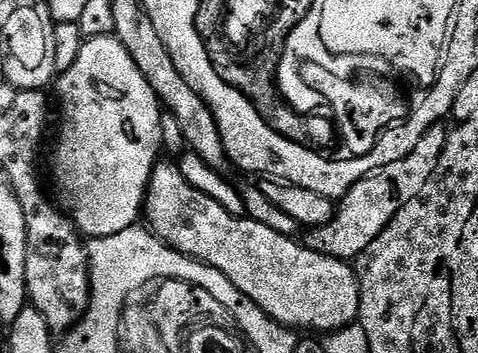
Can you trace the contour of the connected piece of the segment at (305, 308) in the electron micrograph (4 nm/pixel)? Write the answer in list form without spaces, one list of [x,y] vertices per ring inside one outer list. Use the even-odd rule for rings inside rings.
[[[157,162],[152,171],[143,210],[153,235],[189,259],[218,269],[244,296],[289,329],[309,327],[309,332],[327,333],[357,322],[360,283],[345,260],[295,243],[295,238],[266,229],[253,219],[235,219],[214,196],[199,191],[174,164],[164,162]]]

